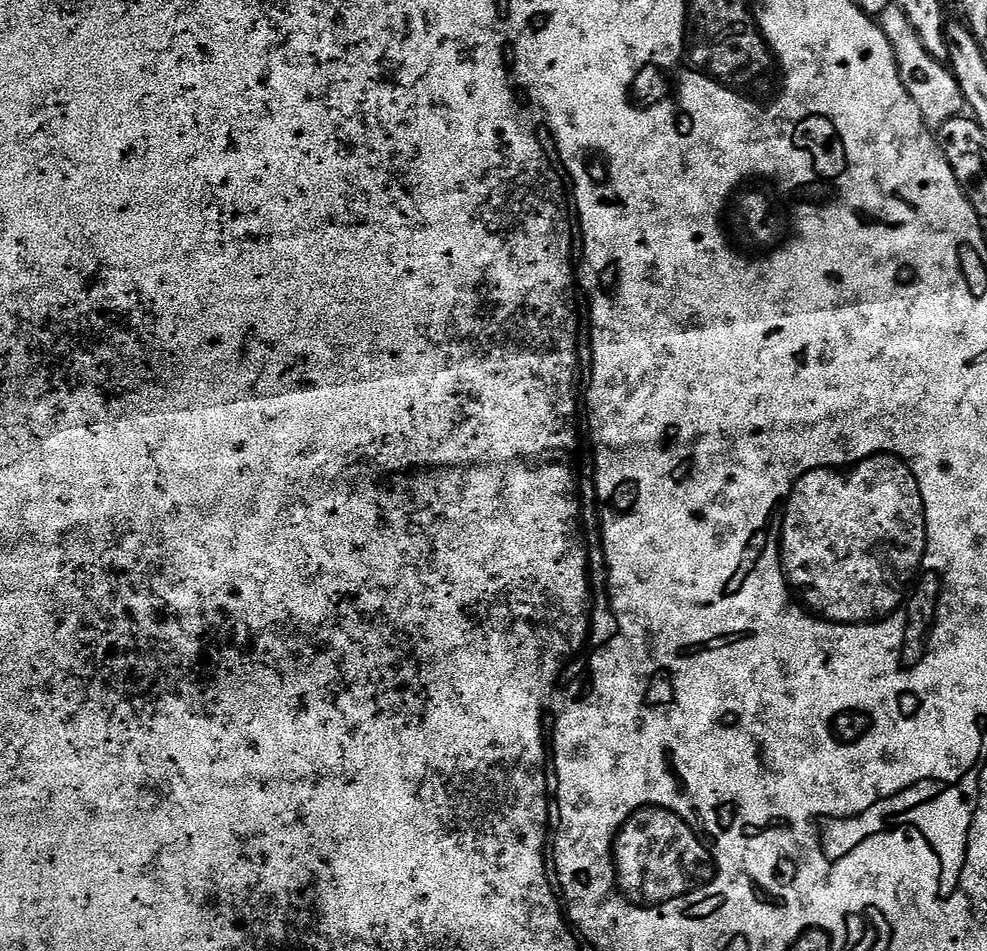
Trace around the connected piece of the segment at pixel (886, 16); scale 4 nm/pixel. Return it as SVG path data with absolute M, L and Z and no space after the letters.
M893 2L878 17L878 23L894 50L894 58L898 66L898 74L902 78L902 86L906 86L910 98L914 98L914 106L918 106L918 110L925 122L928 123L929 128L933 130L941 128L950 118L961 115L960 87L952 76L951 68L934 59L930 54L926 54L922 42L918 42L918 34L914 34L914 30L908 24L906 14L902 14L900 7Z

